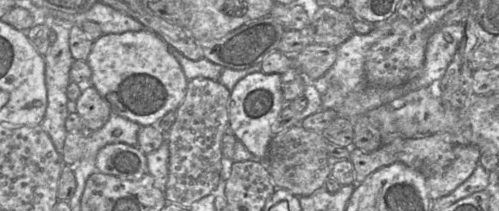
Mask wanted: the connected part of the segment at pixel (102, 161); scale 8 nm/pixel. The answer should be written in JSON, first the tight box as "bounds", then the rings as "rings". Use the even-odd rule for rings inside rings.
{"bounds":[96,143,148,181],"rings":[[[112,143],[101,148],[96,157],[98,172],[136,181],[148,173],[146,154],[137,146]]]}

